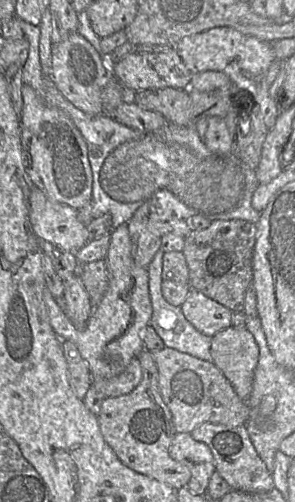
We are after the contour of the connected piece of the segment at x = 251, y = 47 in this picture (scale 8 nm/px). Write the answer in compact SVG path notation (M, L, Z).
M215 27L206 31L184 37L175 46L188 70L192 73L220 71L225 73L243 91L247 103L254 107L259 105L263 120L268 130L276 123L278 107L275 99L269 94L270 86L266 82L269 66L277 60L269 42L245 35L233 28Z

